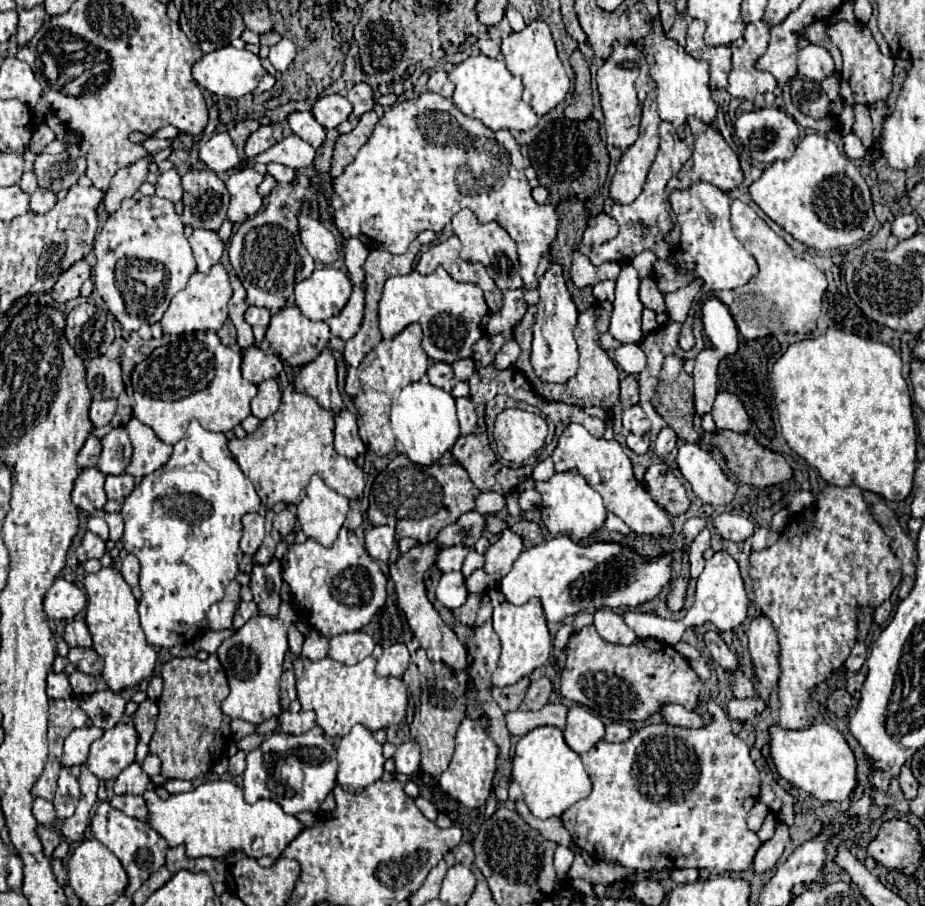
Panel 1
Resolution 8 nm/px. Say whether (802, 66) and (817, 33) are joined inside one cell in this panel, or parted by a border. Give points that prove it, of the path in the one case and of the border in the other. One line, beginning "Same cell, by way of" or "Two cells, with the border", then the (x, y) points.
Two cells, with the border (810, 43), (816, 44), (817, 46), (823, 46), (823, 48), (826, 48), (829, 51), (829, 54), (831, 54), (834, 60), (834, 73)

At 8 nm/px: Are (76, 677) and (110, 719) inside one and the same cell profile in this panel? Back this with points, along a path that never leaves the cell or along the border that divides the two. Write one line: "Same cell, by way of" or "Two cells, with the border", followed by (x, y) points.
Two cells, with the border (76, 697), (83, 697), (87, 694), (93, 694), (93, 692), (98, 691), (100, 687)

